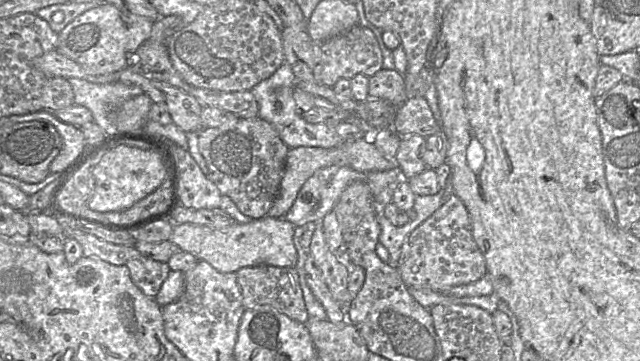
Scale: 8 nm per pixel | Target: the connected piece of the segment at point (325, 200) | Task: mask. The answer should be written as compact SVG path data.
M340 166L319 169L304 183L293 206L283 218L295 227L321 221L326 214L333 210L344 189L357 180L366 181L366 174Z

